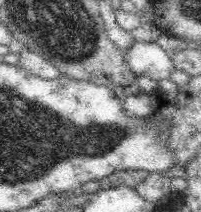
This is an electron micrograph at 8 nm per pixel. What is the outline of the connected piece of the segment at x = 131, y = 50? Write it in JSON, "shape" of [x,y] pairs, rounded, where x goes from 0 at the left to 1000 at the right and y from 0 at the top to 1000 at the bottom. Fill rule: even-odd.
{"shape":[[[667,193],[622,231],[612,288],[672,363],[746,363],[781,387],[841,373],[861,325],[841,250],[761,193]]]}

